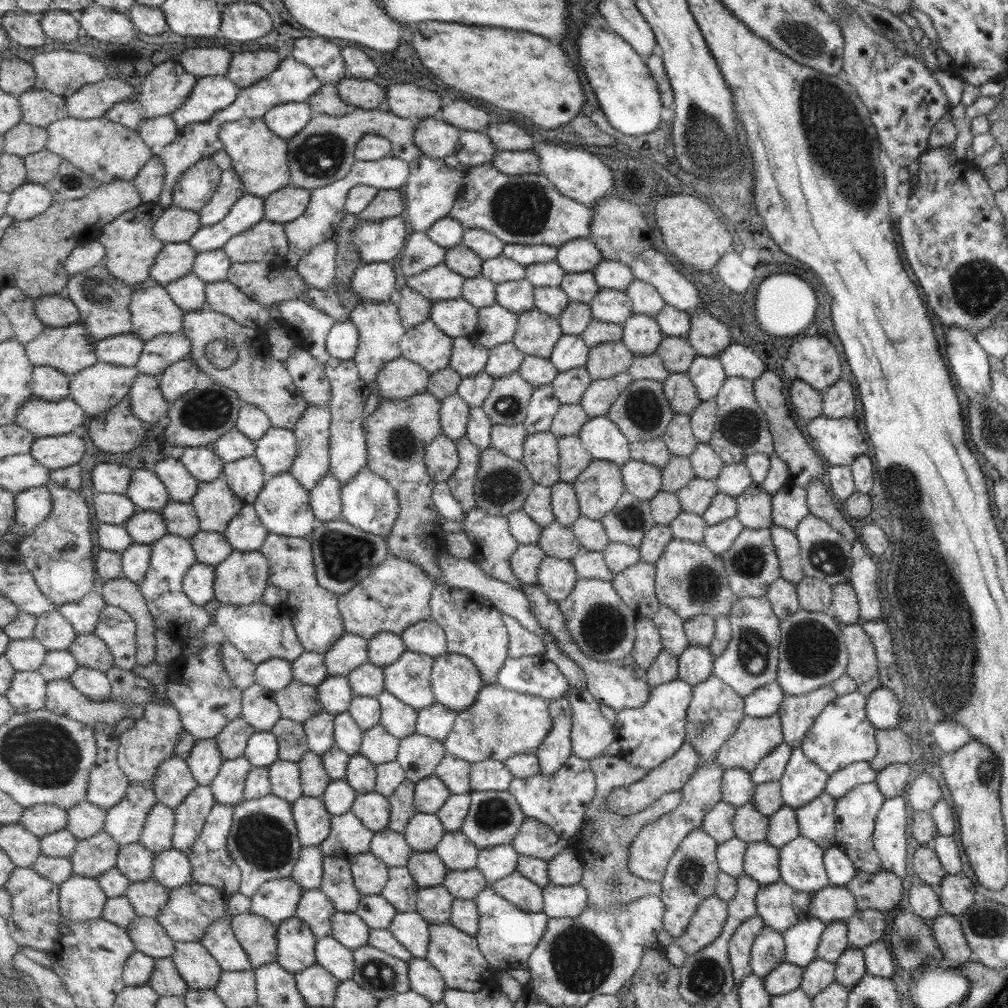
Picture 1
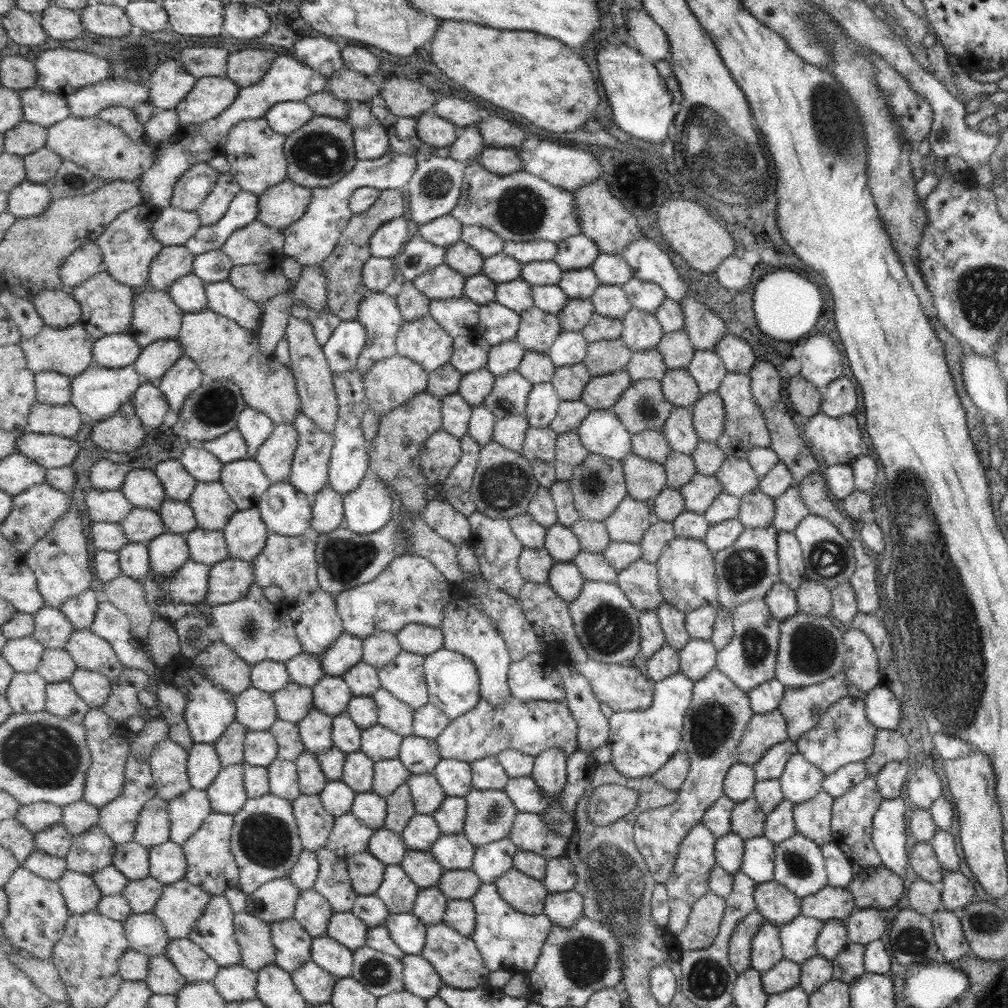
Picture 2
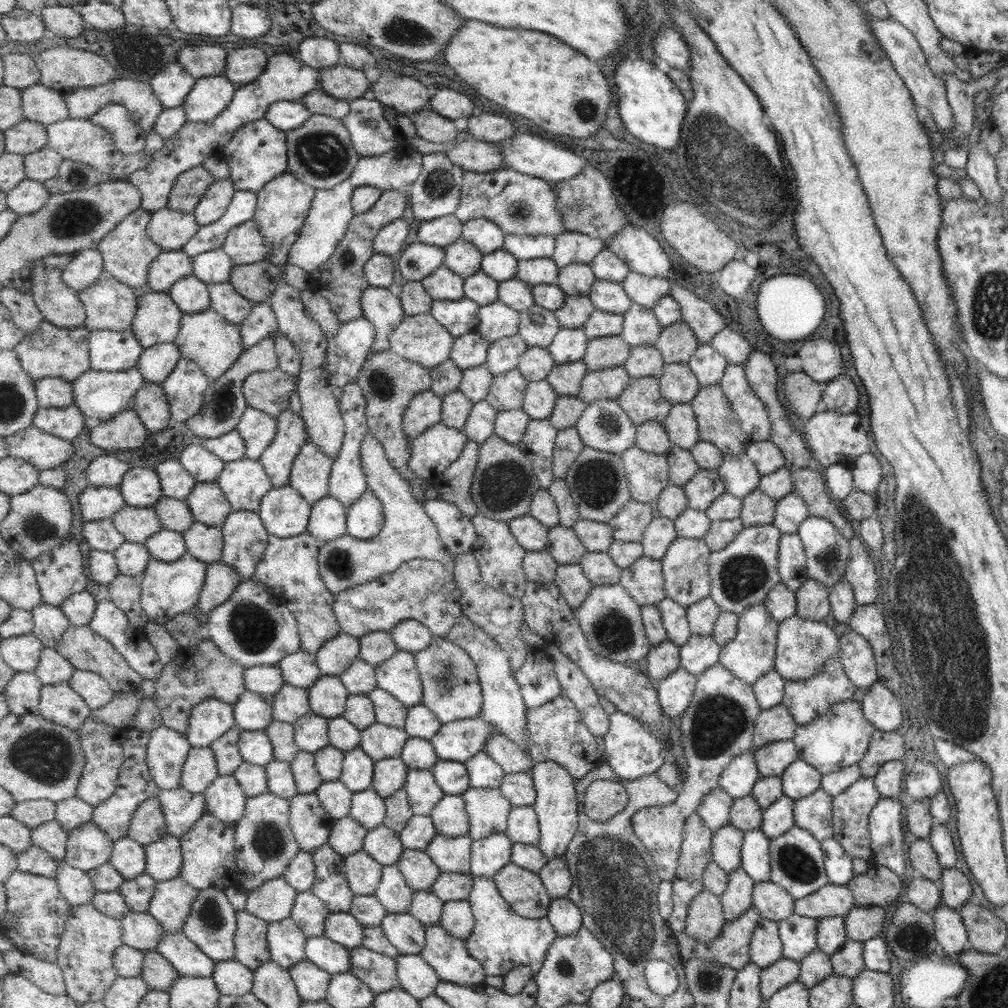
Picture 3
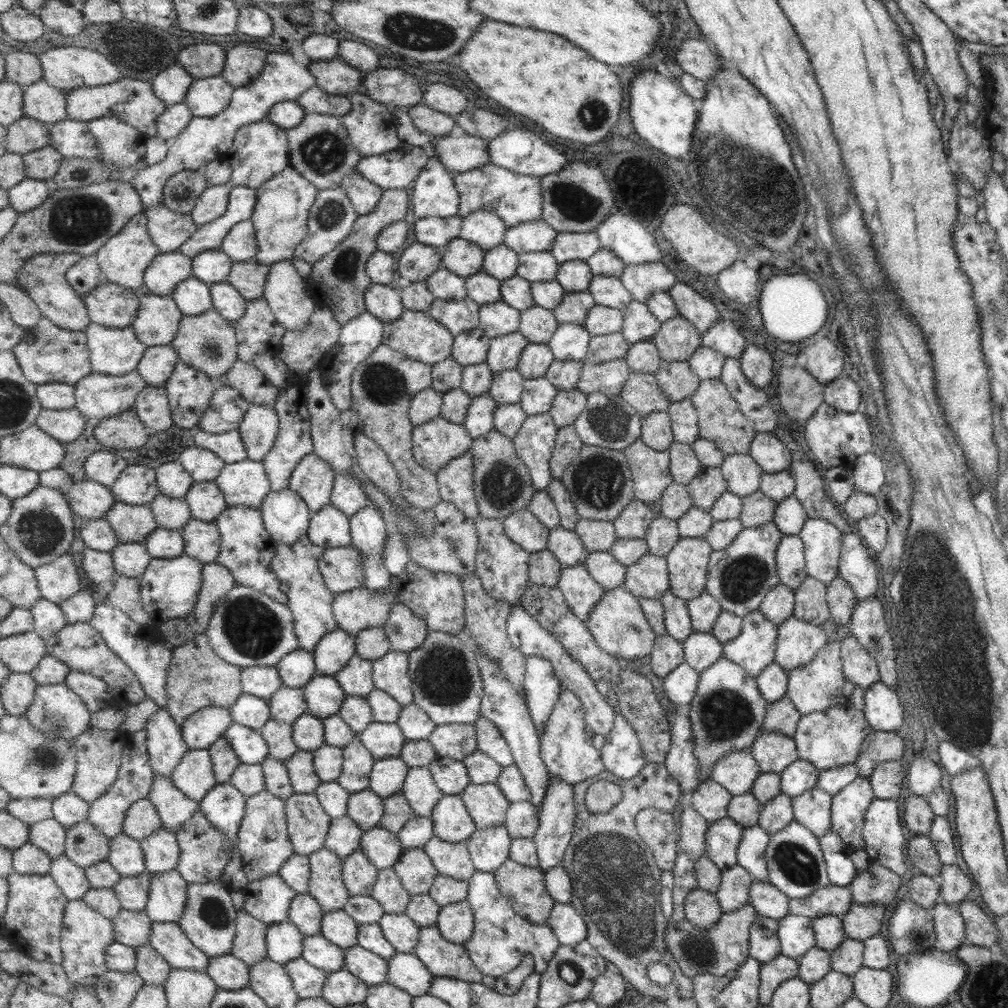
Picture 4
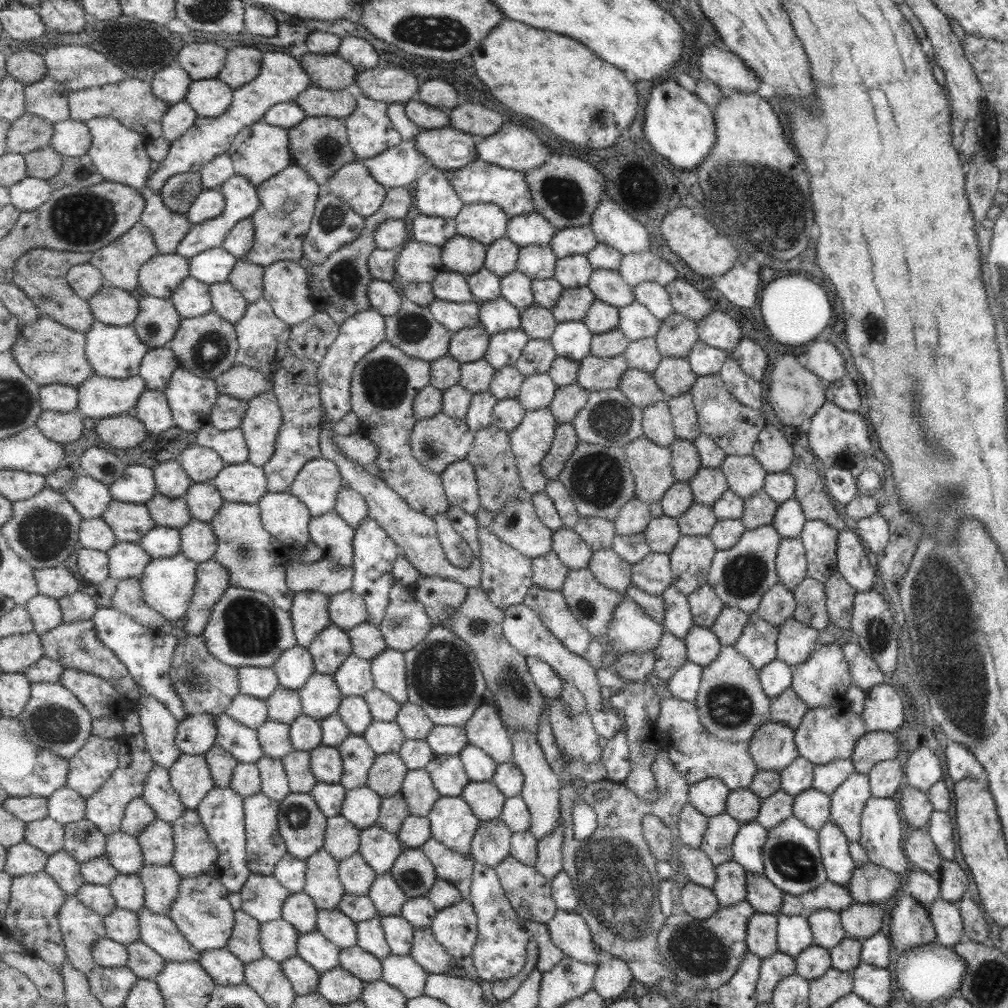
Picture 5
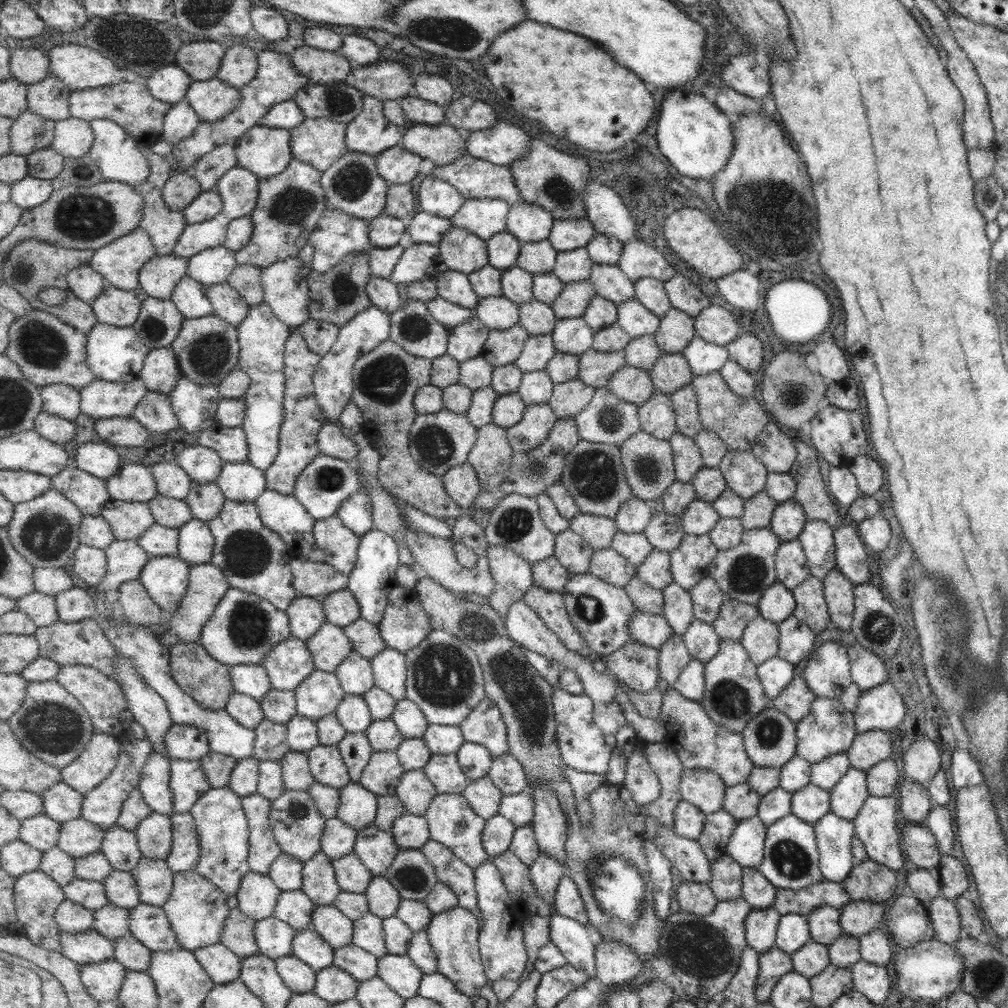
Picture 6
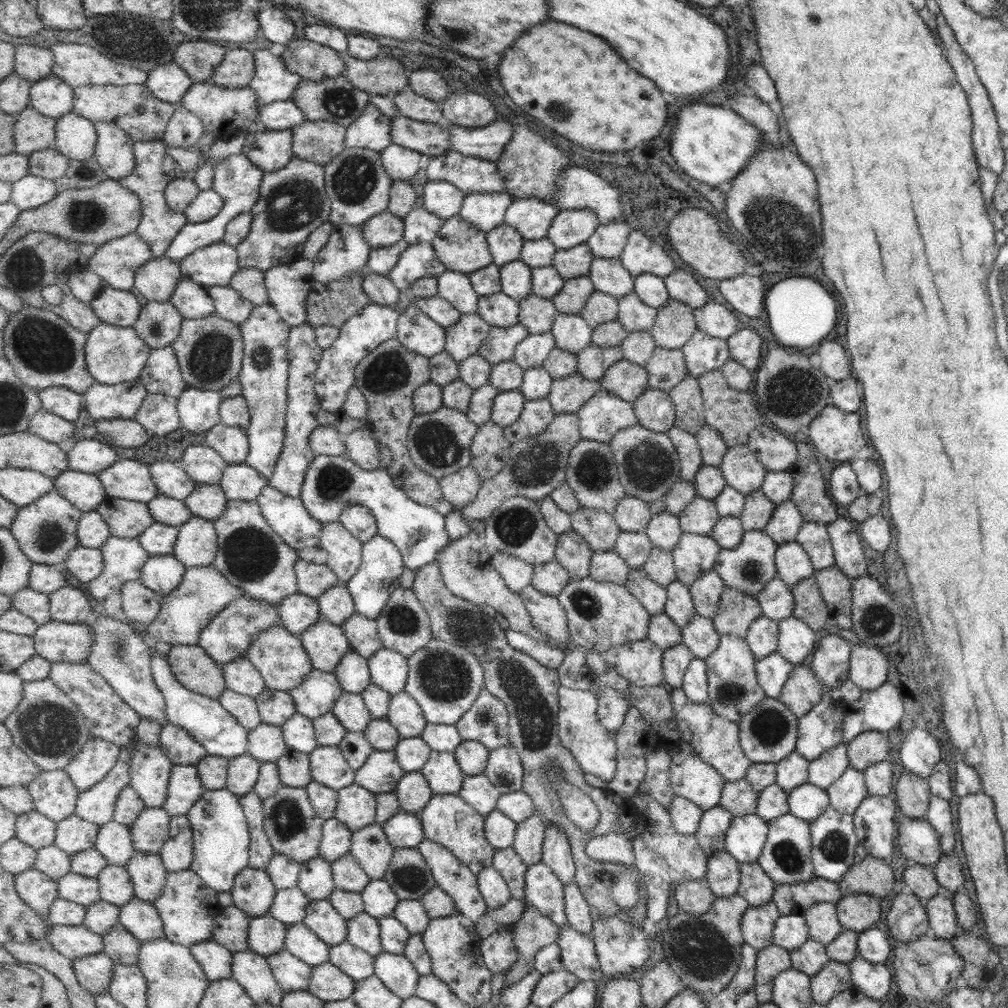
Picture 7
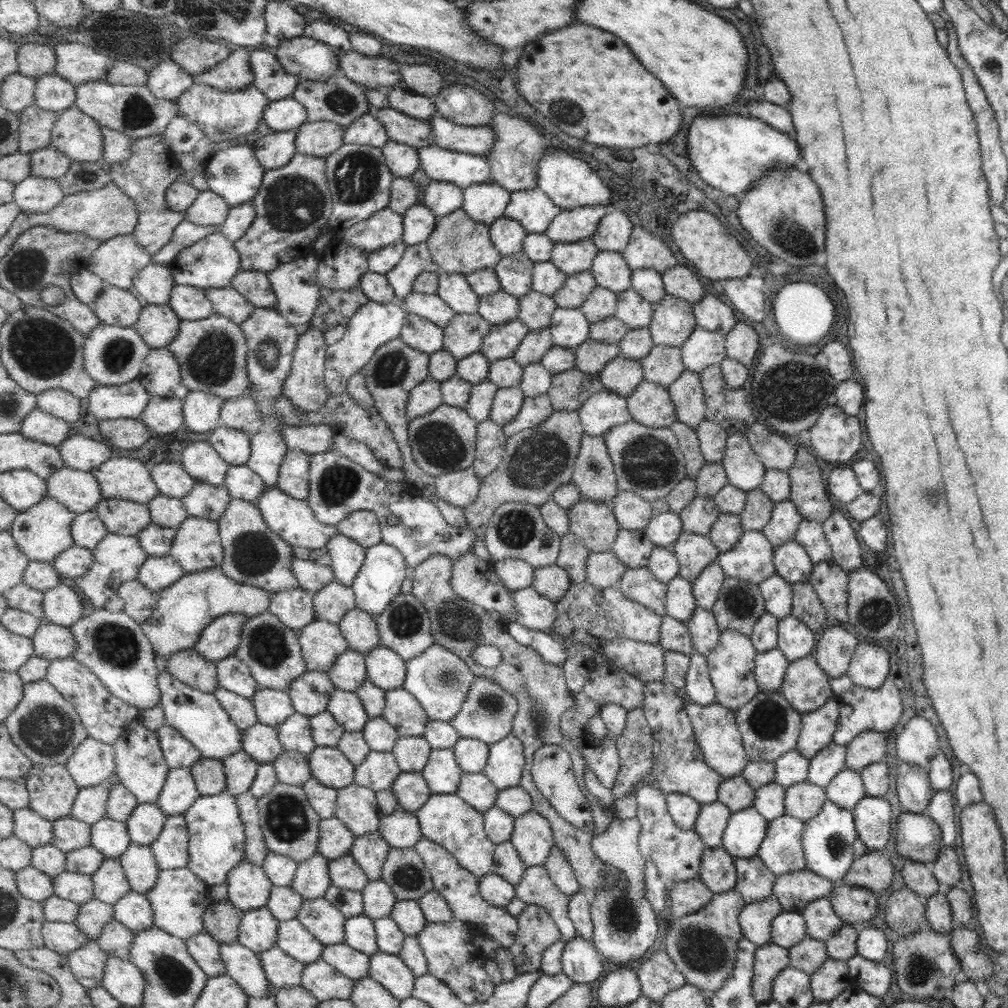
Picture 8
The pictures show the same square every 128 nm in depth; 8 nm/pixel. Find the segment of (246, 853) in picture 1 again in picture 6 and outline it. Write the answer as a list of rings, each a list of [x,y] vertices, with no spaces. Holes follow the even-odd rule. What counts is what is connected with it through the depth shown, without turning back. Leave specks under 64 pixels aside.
[[[258,792],[242,797],[242,805],[250,822],[250,867],[253,872],[269,875],[283,850],[271,826],[273,802]]]

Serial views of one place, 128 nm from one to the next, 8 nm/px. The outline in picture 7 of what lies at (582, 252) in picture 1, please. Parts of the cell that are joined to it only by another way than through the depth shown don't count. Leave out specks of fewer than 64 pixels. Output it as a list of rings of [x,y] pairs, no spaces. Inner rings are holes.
[[[591,209],[560,211],[548,236],[558,249],[571,249],[587,243],[599,228],[599,215]]]

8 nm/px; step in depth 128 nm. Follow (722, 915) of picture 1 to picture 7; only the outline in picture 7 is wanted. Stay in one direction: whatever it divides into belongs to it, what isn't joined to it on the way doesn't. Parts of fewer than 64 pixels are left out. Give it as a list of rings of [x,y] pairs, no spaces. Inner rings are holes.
[[[704,878],[680,881],[674,891],[679,911],[691,915],[704,914],[713,905],[714,897]]]

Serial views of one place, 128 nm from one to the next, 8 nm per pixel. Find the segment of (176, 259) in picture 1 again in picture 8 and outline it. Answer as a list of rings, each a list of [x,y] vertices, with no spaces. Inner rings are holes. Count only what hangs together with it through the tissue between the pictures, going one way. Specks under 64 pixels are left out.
[[[153,262],[134,278],[134,285],[147,303],[169,305],[177,282],[169,265]]]

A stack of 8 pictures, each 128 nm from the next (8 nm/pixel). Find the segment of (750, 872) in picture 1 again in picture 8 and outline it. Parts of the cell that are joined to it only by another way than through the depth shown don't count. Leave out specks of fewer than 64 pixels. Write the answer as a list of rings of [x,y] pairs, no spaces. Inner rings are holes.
[[[752,806],[730,813],[720,845],[733,858],[755,857],[765,840],[766,826],[767,820]]]

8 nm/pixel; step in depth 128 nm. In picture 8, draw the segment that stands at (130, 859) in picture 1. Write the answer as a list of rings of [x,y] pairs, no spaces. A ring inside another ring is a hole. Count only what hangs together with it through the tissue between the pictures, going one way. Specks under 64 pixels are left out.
[[[107,816],[92,824],[91,834],[91,846],[109,858],[121,858],[132,845],[127,823]]]

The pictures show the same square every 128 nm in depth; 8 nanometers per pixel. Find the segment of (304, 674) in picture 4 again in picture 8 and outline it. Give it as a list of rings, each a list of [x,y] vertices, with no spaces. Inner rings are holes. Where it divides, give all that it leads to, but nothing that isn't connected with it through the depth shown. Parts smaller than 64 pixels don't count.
[[[265,611],[251,617],[243,627],[242,644],[235,654],[250,666],[260,688],[288,691],[297,677],[308,671],[299,632],[283,624],[279,616]]]

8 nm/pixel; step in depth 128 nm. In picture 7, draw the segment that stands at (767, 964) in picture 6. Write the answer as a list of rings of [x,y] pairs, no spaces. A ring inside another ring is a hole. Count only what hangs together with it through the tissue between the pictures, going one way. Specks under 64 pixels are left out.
[[[771,944],[759,950],[759,970],[755,970],[755,994],[759,994],[759,1002],[771,1000],[773,980],[789,968],[788,952],[779,946]]]

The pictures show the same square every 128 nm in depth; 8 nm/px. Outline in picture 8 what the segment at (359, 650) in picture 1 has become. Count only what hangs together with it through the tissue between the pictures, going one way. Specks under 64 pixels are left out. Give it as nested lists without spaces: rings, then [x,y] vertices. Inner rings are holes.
[[[318,618],[299,630],[299,638],[309,671],[330,671],[335,661],[350,648],[339,625]]]

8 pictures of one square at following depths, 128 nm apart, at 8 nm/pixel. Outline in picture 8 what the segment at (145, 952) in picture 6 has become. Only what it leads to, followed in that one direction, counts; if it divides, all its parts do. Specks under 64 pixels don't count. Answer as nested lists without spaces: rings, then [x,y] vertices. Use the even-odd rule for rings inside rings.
[[[113,919],[102,931],[96,941],[109,956],[130,960],[130,949],[134,945],[135,932],[129,927]]]

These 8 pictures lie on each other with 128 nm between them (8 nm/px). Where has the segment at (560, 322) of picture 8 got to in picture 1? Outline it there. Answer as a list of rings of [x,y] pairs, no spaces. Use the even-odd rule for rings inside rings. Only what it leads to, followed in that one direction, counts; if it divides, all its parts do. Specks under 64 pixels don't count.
[[[564,334],[554,352],[551,353],[551,362],[558,367],[559,372],[585,367],[590,360],[590,350],[582,335]]]

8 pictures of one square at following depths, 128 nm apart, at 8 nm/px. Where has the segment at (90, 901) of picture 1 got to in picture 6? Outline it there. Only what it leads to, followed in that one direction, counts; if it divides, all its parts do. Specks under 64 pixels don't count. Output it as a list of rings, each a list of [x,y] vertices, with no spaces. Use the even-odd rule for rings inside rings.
[[[58,846],[43,853],[40,869],[51,875],[62,887],[71,884],[78,876],[76,868],[76,858]]]

